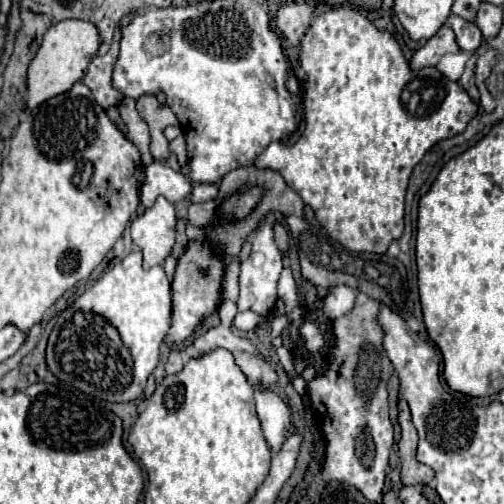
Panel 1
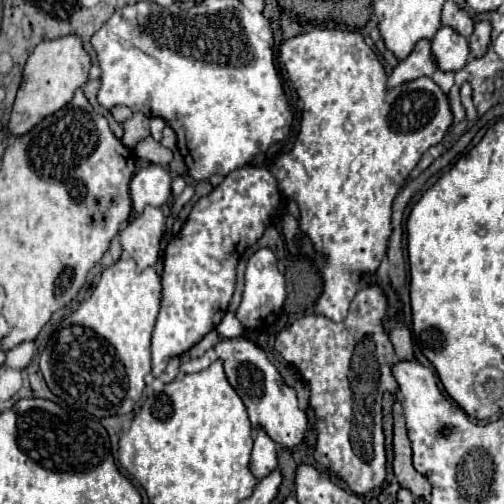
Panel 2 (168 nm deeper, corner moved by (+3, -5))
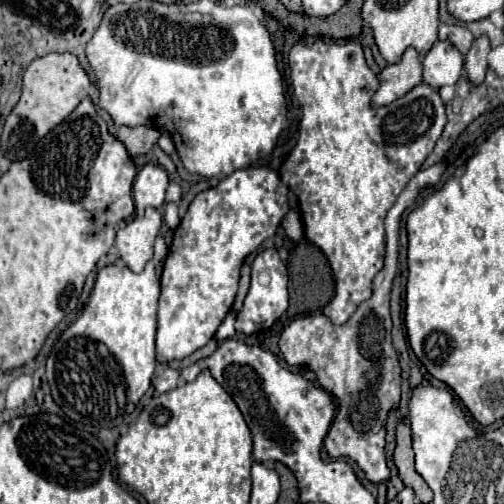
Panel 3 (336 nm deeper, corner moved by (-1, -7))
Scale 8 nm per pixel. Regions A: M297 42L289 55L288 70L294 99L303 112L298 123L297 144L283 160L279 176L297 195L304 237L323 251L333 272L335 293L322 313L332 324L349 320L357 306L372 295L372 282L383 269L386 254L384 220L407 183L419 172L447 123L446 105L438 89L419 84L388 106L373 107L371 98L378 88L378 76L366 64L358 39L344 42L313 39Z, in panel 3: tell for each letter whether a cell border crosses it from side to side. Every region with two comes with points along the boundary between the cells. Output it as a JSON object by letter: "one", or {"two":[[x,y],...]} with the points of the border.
{"A":"one"}

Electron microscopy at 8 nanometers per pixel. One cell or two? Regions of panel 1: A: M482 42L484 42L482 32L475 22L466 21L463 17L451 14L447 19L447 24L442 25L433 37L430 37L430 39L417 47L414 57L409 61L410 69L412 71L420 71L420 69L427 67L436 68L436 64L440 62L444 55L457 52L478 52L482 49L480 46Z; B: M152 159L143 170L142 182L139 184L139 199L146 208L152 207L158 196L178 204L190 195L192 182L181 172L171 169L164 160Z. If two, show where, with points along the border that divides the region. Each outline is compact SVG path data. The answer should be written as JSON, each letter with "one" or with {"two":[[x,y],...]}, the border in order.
{"A":{"two":[[448,24],[454,38],[460,51]]},"B":"one"}

